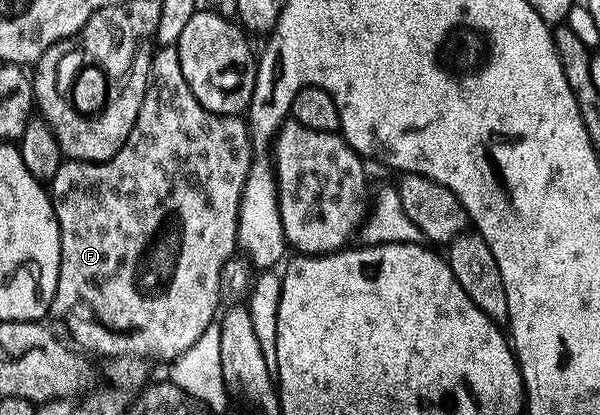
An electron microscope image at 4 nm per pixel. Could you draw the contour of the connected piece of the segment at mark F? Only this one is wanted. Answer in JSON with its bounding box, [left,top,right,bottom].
[48,45,252,363]

